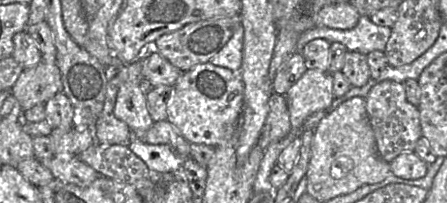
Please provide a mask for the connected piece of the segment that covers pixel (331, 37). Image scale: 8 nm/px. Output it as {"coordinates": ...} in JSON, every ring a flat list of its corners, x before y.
{"coordinates":[[359,16,355,27,350,30,339,30,327,27,314,27,302,33,296,44,299,52,310,41,324,39,329,43,340,43,347,51,367,55,373,51,384,52,391,35,391,28,374,24,369,17]]}

